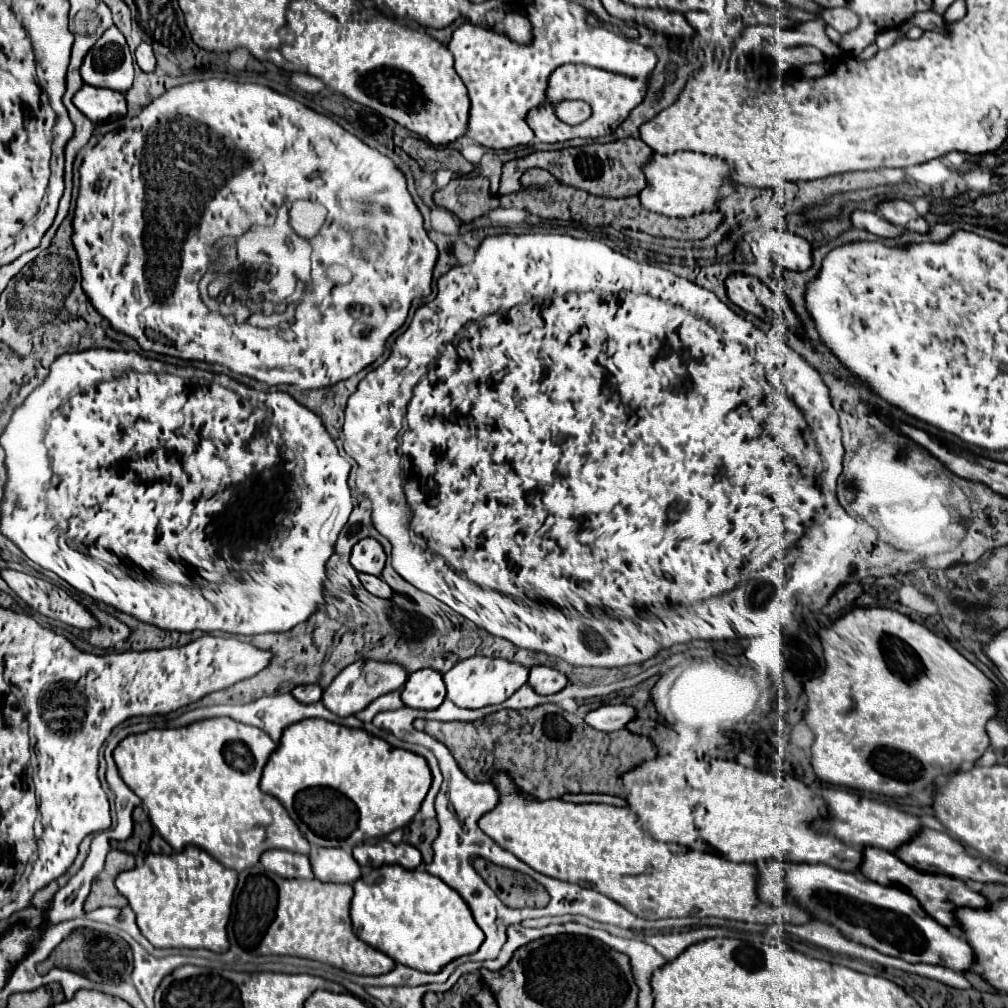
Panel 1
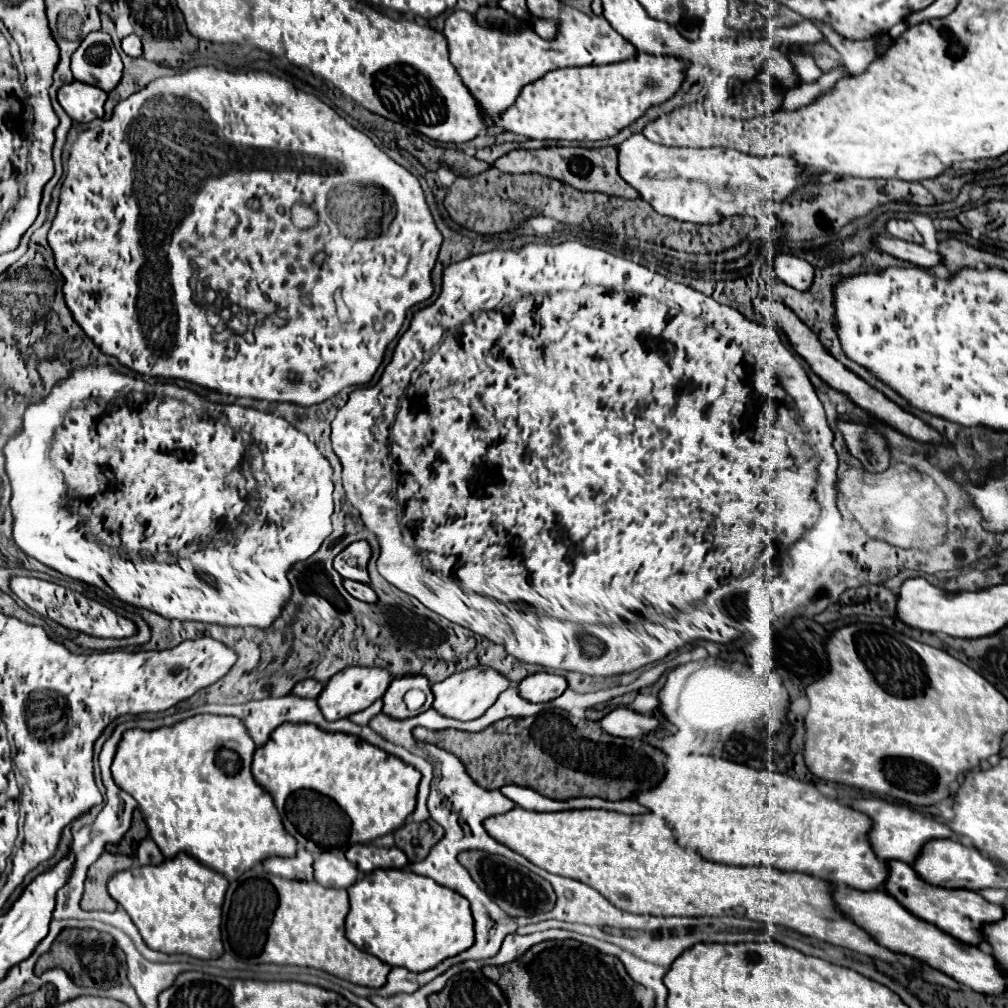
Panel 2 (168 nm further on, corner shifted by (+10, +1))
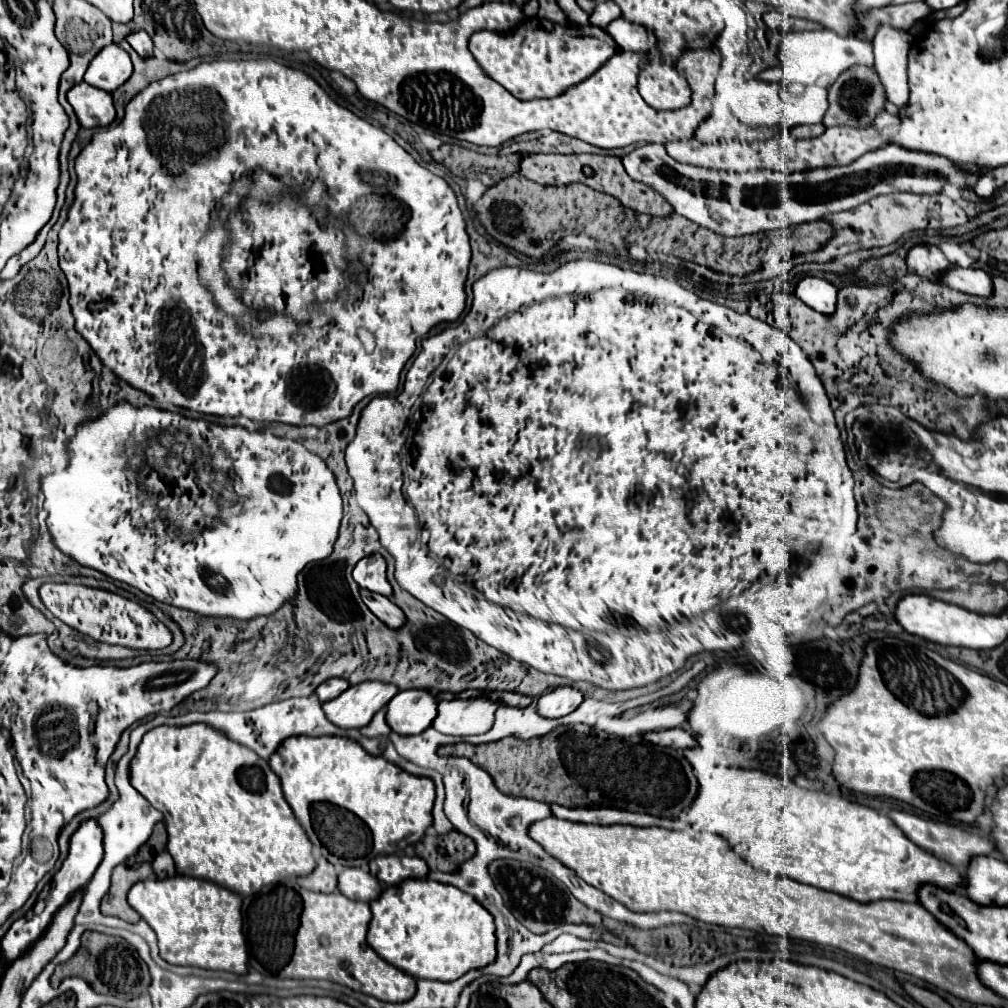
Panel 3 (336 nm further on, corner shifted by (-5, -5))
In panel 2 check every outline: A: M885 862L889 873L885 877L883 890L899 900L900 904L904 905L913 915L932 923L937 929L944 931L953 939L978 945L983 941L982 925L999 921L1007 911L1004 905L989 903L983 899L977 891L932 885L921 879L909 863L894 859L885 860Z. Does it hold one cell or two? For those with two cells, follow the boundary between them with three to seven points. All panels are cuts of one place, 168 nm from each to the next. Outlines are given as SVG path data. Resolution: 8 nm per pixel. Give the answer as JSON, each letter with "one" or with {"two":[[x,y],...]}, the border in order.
{"A":"one"}

